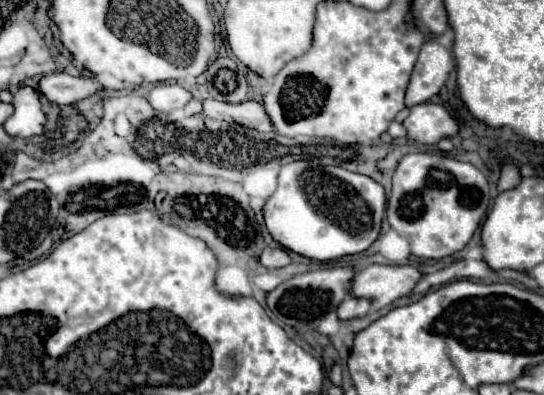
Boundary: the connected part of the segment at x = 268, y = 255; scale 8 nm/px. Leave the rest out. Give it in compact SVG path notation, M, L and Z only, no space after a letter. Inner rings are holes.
M265 249L263 255L261 255L261 263L267 267L267 269L277 269L277 267L285 267L291 263L291 257L285 249Z

